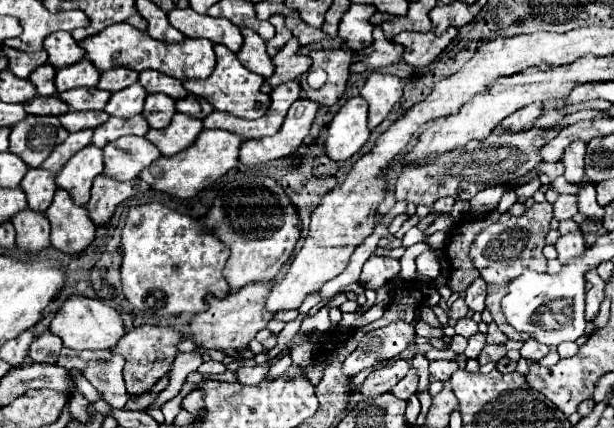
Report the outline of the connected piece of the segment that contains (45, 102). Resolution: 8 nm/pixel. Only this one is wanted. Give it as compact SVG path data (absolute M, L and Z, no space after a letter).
M36 95L24 103L24 109L28 115L56 115L56 117L60 117L60 115L68 113L68 105L58 95L50 95L50 97Z

